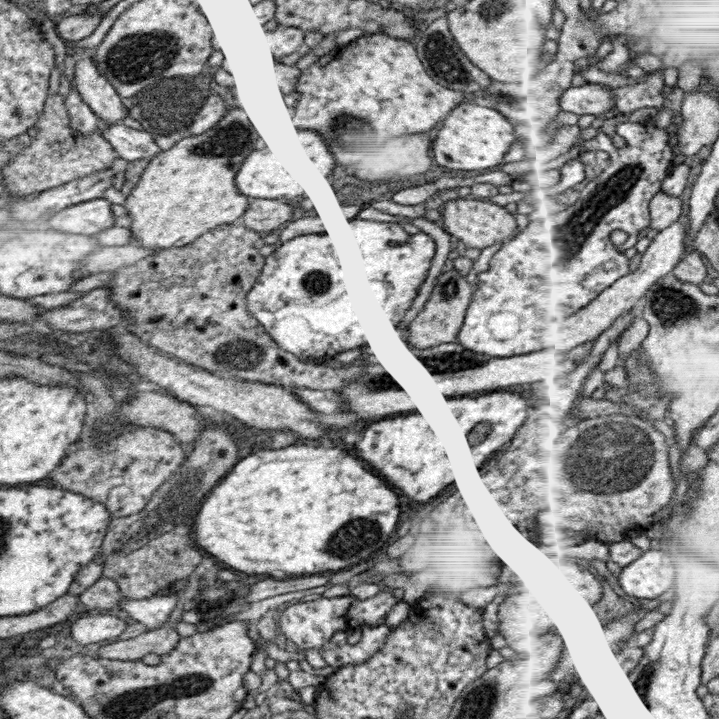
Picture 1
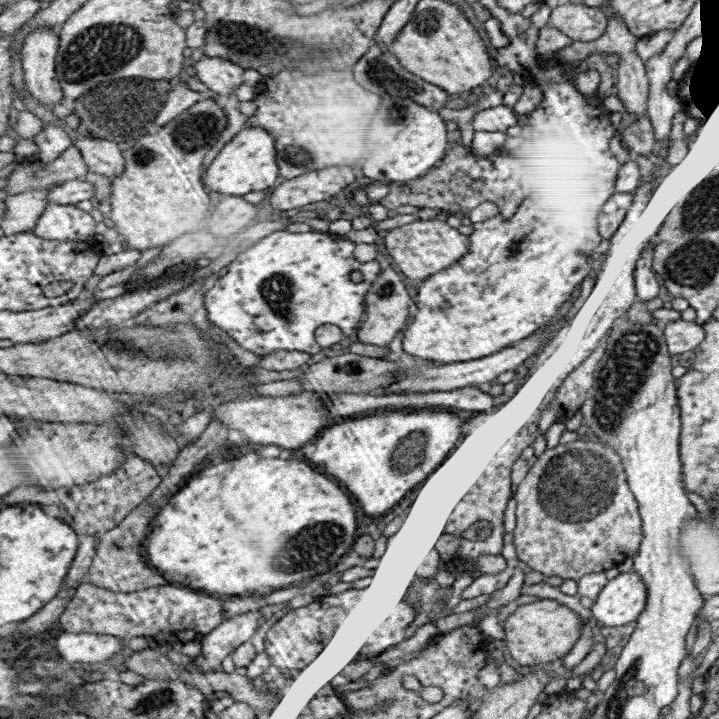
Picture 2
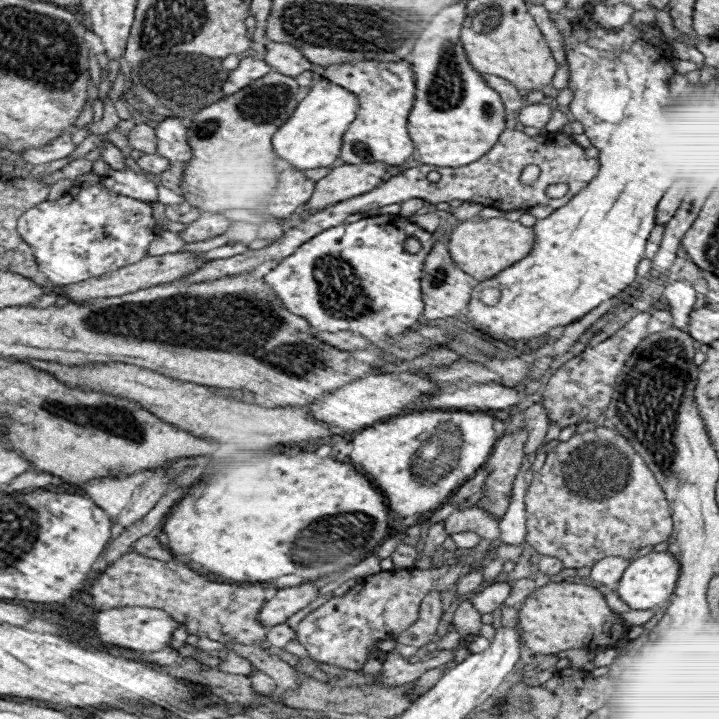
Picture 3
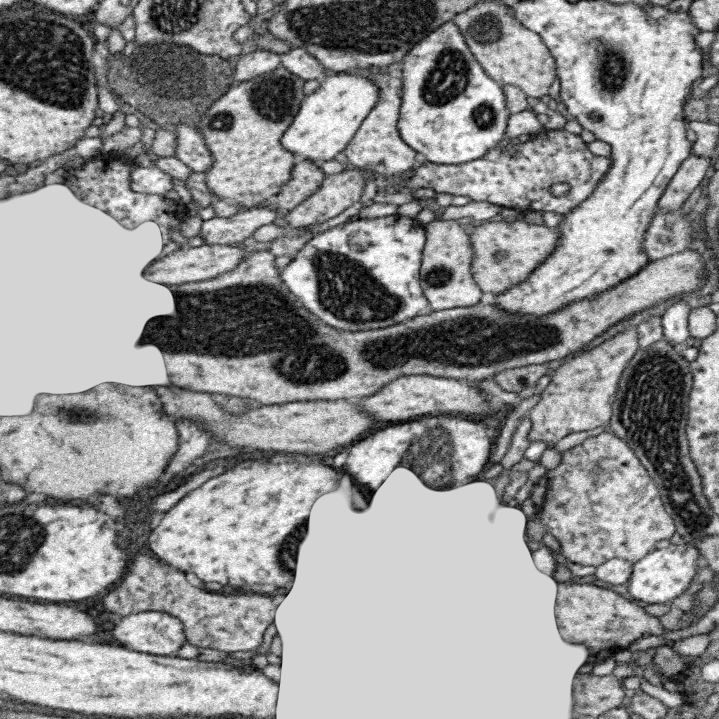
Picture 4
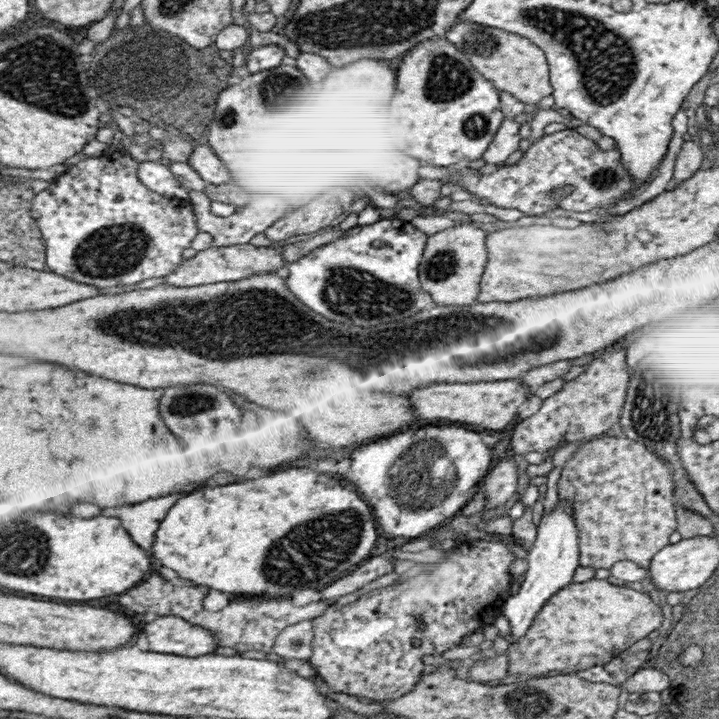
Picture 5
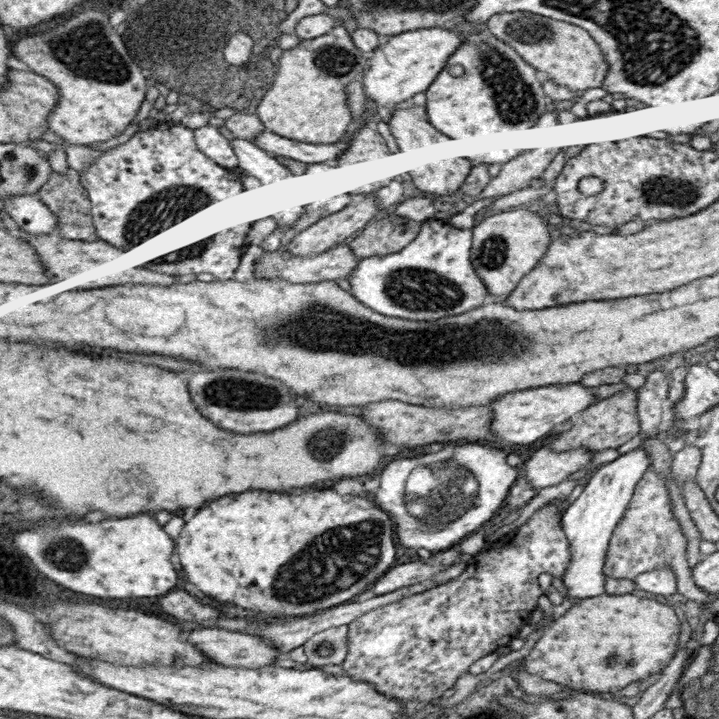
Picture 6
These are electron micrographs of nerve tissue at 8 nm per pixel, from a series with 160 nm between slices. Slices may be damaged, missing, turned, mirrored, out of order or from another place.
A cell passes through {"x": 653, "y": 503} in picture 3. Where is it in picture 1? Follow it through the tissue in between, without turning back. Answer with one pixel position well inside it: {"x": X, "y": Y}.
{"x": 612, "y": 473}

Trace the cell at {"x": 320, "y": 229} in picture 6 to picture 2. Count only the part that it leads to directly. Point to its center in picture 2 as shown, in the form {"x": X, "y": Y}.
{"x": 327, "y": 183}

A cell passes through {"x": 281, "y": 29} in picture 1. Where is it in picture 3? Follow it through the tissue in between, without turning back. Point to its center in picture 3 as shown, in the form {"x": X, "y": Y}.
{"x": 286, "y": 60}

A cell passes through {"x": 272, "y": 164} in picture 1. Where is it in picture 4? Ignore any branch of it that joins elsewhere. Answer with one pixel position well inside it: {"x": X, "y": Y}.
{"x": 326, "y": 121}

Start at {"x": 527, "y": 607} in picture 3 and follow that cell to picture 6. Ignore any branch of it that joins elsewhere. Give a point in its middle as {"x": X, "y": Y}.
{"x": 602, "y": 644}

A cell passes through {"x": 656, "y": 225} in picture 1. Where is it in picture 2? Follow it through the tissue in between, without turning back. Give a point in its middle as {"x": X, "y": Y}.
{"x": 610, "y": 218}

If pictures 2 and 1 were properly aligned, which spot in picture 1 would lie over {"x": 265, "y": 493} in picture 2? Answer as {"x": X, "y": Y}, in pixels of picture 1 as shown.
{"x": 298, "y": 489}

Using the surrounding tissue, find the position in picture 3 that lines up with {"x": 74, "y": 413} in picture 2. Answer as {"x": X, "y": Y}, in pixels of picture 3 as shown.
{"x": 117, "y": 387}

